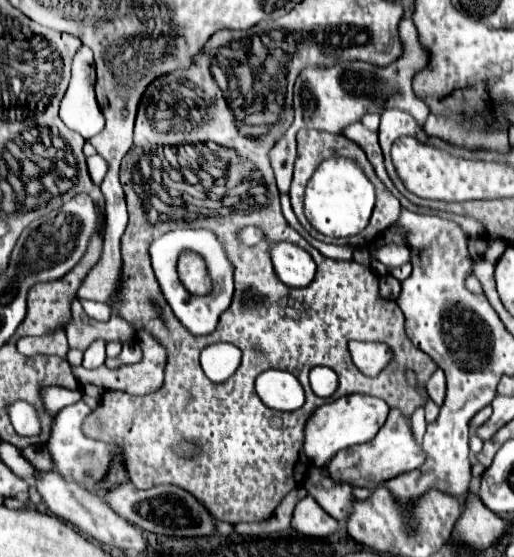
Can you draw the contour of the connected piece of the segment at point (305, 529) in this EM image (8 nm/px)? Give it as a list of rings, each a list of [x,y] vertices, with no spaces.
[[[308,495],[296,505],[292,527],[302,535],[326,537],[336,533],[340,523],[334,521],[330,515],[326,515],[326,511],[322,511],[322,507]]]

